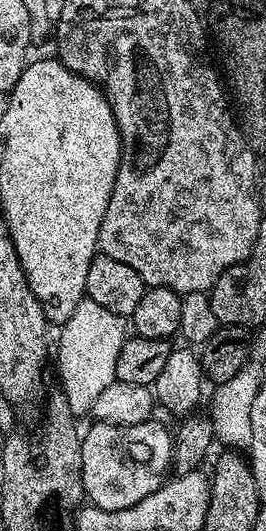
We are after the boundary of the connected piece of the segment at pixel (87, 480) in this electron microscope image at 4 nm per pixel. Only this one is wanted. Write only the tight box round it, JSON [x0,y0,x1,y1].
[81,421,174,511]

